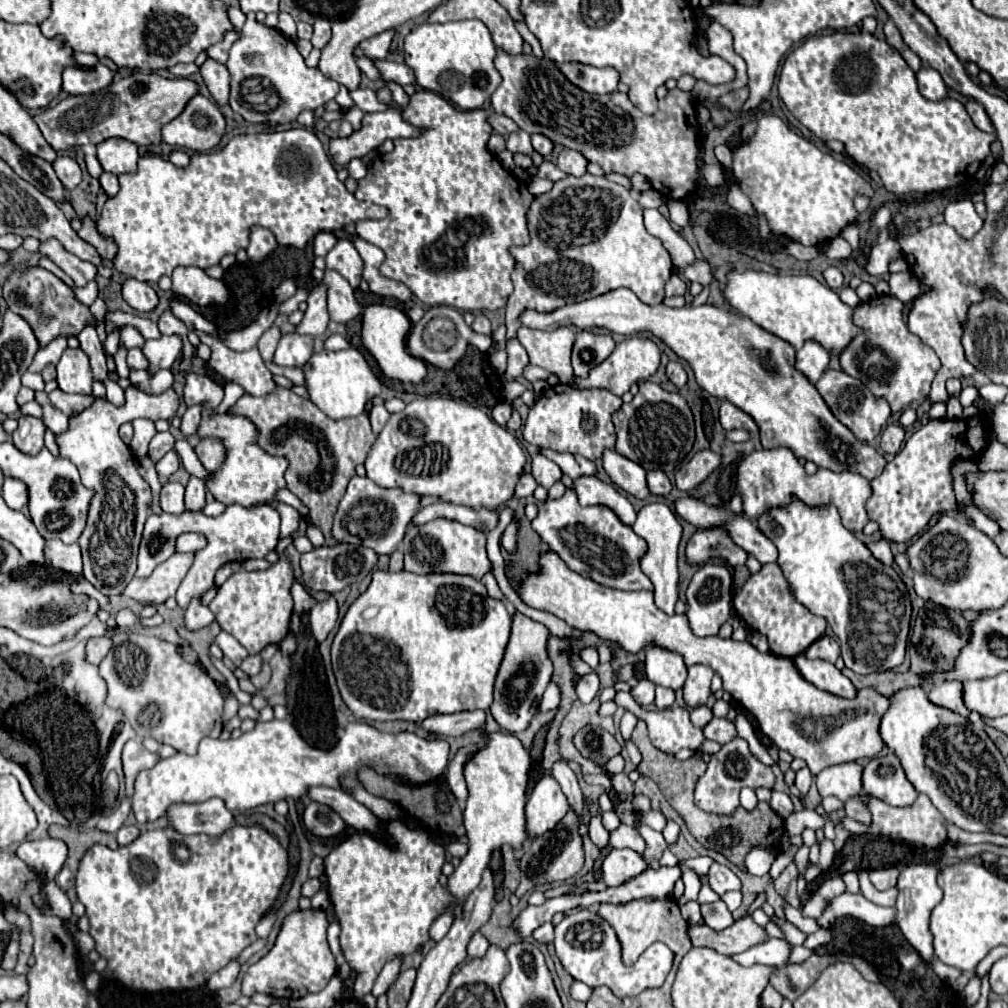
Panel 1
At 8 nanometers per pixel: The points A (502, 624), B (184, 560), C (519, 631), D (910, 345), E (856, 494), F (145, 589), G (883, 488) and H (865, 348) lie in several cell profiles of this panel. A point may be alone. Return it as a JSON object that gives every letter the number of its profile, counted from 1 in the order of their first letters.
{"A":1,"B":2,"C":3,"D":4,"E":5,"F":2,"G":6,"H":4}

